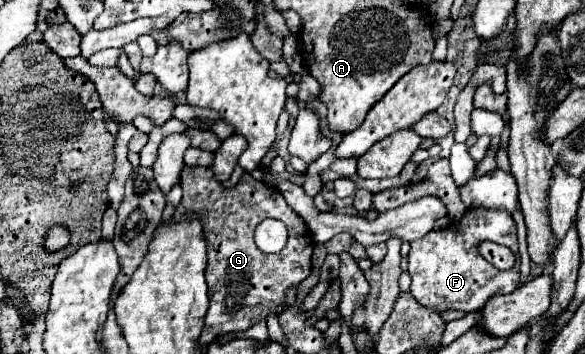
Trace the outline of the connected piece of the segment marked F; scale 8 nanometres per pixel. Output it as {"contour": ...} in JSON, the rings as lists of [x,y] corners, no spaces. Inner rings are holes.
{"contour":[[[469,209],[463,219],[451,221],[449,227],[441,231],[429,231],[421,239],[411,243],[409,251],[409,273],[411,273],[411,295],[427,307],[435,311],[461,309],[461,311],[477,311],[481,309],[493,295],[511,293],[519,285],[519,249],[517,249],[517,229],[511,215],[503,209]],[[481,241],[493,241],[509,247],[515,253],[515,265],[509,271],[501,271],[485,261],[477,245]]]}

